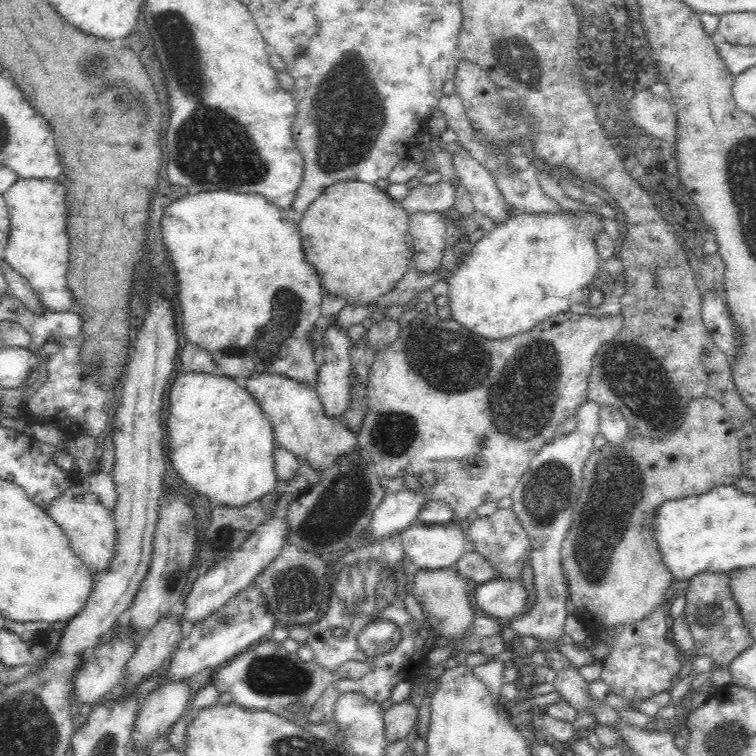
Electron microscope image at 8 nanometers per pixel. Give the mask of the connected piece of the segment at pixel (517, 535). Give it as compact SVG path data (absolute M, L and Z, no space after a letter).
M513 506L499 508L490 516L478 516L470 523L468 532L471 538L469 547L489 558L489 561L499 568L501 573L498 577L508 578L521 573L523 561L528 557L531 544Z

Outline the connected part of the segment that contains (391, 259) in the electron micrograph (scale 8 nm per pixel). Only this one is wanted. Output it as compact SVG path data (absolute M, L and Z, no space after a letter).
M356 180L336 182L326 187L303 215L298 224L308 260L316 267L327 291L345 297L350 304L366 305L375 302L400 281L412 262L414 247L409 213L402 207L402 202L392 199L386 189L374 183Z

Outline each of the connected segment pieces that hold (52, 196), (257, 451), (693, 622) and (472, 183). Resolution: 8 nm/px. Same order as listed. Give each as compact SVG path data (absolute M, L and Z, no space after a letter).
M20 178L3 195L9 213L3 257L29 281L42 306L56 312L69 310L73 304L67 286L69 242L62 182Z
M216 373L178 374L169 393L168 450L174 470L196 490L208 496L215 506L243 509L256 501L275 495L279 482L275 471L276 450L273 427L255 398L234 379Z
M721 570L700 572L689 579L689 587L686 589L684 613L694 638L694 647L698 655L711 656L716 668L728 668L730 662L754 641L733 595L732 575L731 571Z
M462 143L460 144L460 148L452 154L454 174L472 196L473 206L490 215L496 222L516 213L506 210L504 194L498 189L498 184L489 170L480 161L476 161Z

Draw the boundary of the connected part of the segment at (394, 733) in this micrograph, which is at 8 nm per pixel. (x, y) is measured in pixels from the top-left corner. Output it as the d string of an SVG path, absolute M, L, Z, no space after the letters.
M406 699L384 711L386 744L394 745L409 735L417 720L418 710L413 702Z

